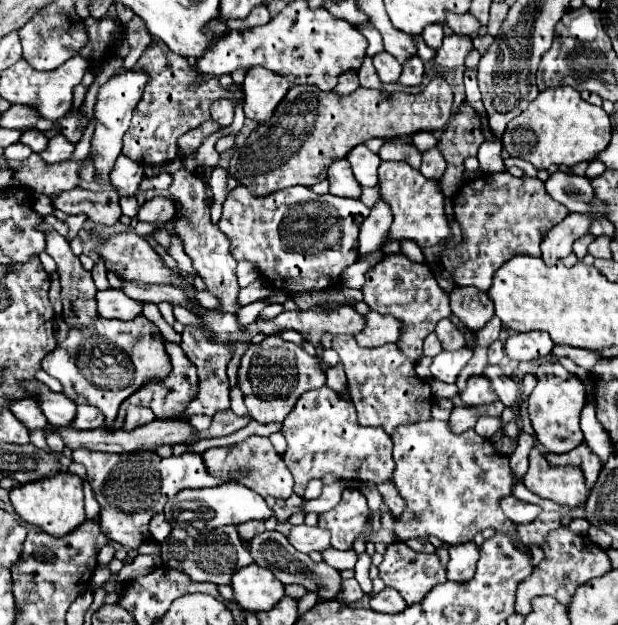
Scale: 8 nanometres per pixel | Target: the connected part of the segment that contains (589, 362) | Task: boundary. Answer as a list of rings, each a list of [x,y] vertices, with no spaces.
[[[554,346],[552,350],[556,356],[568,356],[572,358],[578,366],[586,368],[592,372],[592,368],[602,360],[602,354],[596,350],[586,350],[586,348],[574,348],[574,346]]]

